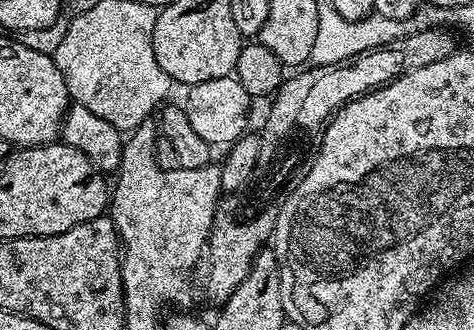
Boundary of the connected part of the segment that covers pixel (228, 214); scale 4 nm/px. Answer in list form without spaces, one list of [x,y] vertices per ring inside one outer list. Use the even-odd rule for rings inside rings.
[[[423,27],[420,30],[417,33],[404,32],[403,36],[398,37],[390,45],[367,49],[355,57],[346,57],[337,65],[317,65],[292,72],[295,74],[292,77],[290,74],[270,98],[271,110],[267,113],[267,122],[264,123],[263,129],[261,128],[261,155],[257,158],[257,167],[249,183],[243,189],[220,196],[219,205],[215,208],[211,237],[207,240],[205,250],[207,274],[203,277],[203,293],[215,304],[215,307],[223,306],[229,299],[229,295],[233,295],[233,291],[241,287],[241,279],[249,275],[253,259],[259,254],[259,250],[272,240],[275,224],[279,218],[279,206],[282,205],[284,197],[301,183],[301,179],[305,179],[313,159],[319,153],[327,124],[330,123],[332,117],[348,101],[362,97],[363,94],[373,89],[380,89],[381,86],[388,85],[390,81],[396,81],[402,73],[412,73],[417,71],[417,67],[429,67],[429,63],[441,63],[441,59],[449,59],[449,55],[457,52],[456,34],[450,28]]]

